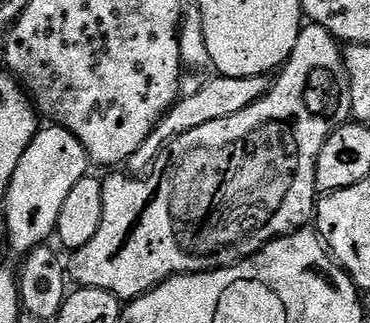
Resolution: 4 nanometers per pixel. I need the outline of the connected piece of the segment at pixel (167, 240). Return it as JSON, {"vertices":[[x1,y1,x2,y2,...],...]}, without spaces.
{"vertices":[[312,22,306,23,295,42,295,50,276,73,275,79,269,85,269,93,262,100,256,100,254,104,247,106,247,110,239,110,239,114,231,114,231,118,219,118,215,122,205,123,204,126,195,126,195,130,187,130,187,134,179,134,179,138,169,141,162,148,153,167,144,174,109,176,101,180,103,222,99,222,99,230,95,230,95,238,91,238,87,246,76,249,70,255,73,257,68,257,68,279,82,288,114,292,118,300,128,302,136,296,147,294,153,288,158,288,163,281,170,280,172,276,185,276,189,272,212,272,214,268,229,268,240,260,253,256,264,244,269,244,278,236,285,236,289,232,296,232,298,228,306,227,314,219,315,205,319,199,315,182,315,166,319,154,332,132,346,123,352,115,349,75,342,45,323,26]]}

